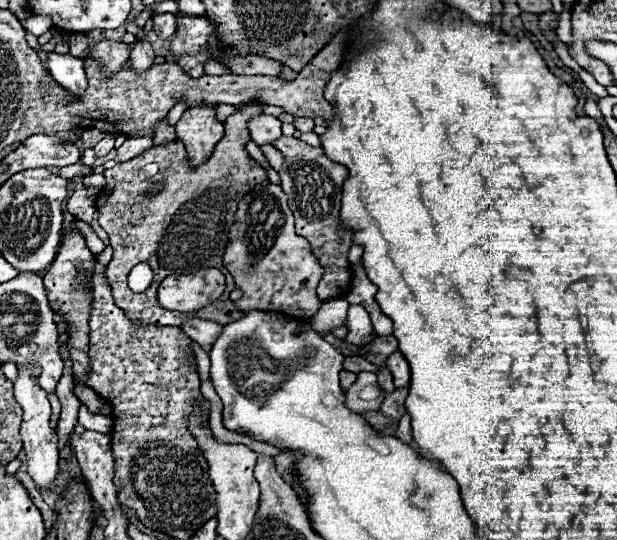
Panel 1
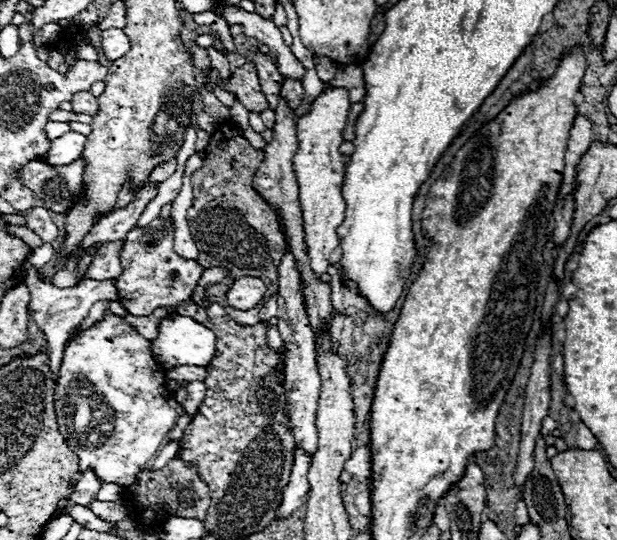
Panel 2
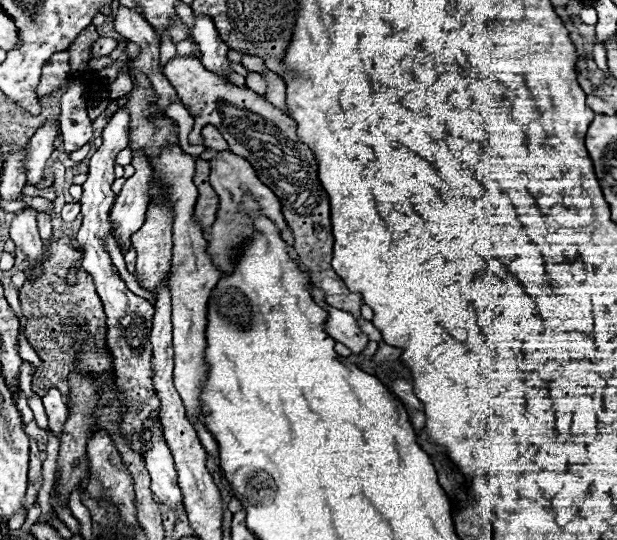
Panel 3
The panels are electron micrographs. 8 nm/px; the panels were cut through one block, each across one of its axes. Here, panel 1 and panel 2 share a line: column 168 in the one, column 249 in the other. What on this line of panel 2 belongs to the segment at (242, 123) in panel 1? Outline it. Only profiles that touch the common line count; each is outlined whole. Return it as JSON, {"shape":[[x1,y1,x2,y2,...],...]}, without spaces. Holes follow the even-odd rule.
{"shape":[[222,122,212,134,206,150,202,166,192,174,192,190,194,200,188,208,186,220,192,232,192,240,196,242,200,254,198,264,202,268,228,268,230,278,238,276,258,276,266,282,266,295,254,310,241,311,228,306,226,302,226,284,210,284,204,290,204,296,210,302,218,302,224,306,226,314,234,318,238,324,258,324,258,312,265,299,278,292,278,264,282,260,286,242,280,232,280,224,276,212,266,204,266,200,254,190,252,178,256,168,262,164,264,152,250,146,250,142,238,132,238,128,230,122],[230,158,236,162,230,164]]}

